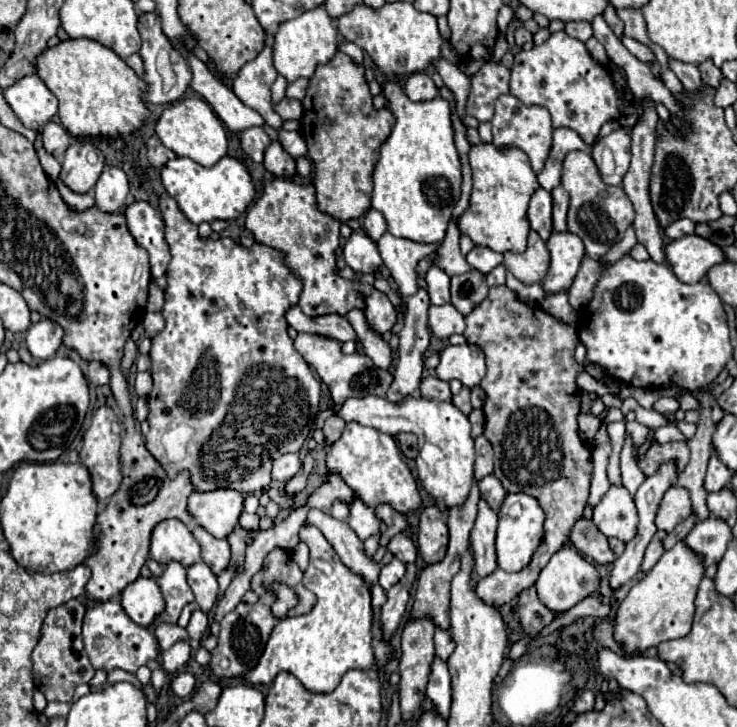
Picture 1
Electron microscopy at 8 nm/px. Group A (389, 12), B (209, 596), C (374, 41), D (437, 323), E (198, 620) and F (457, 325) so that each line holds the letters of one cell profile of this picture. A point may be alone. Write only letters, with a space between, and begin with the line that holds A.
A C
B
D F
E

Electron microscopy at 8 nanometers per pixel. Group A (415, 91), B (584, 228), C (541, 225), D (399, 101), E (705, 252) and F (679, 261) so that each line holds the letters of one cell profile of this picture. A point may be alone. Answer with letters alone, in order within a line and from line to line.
A
B
C
D
E F

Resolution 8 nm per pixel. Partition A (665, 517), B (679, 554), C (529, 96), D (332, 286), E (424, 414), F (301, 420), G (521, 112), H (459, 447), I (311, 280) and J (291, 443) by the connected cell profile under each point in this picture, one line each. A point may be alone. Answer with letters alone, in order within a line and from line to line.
A
B
C
D I
E H
F J
G

